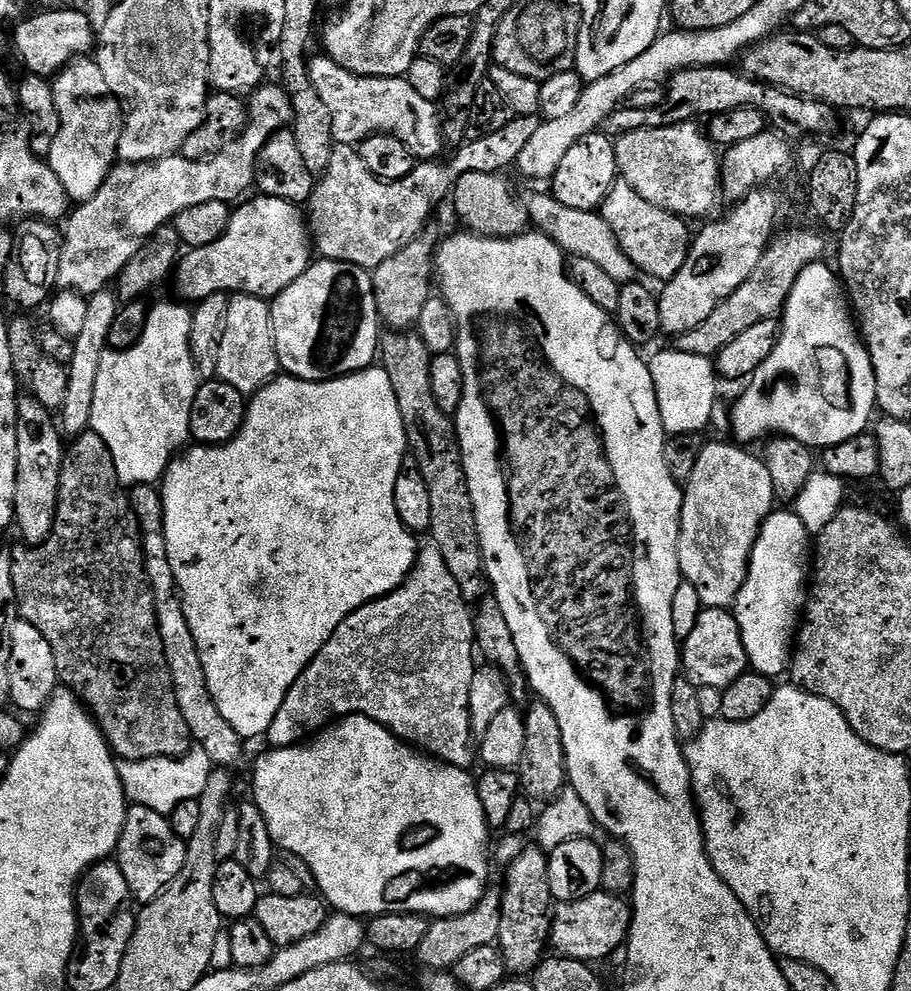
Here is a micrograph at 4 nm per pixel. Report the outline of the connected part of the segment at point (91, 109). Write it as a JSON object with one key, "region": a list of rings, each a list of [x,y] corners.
{"region":[[[92,58],[73,60],[52,80],[52,89],[54,102],[58,102],[61,128],[50,140],[52,149],[46,153],[46,159],[54,174],[58,174],[58,182],[62,182],[69,201],[83,202],[98,194],[117,163],[122,131],[121,104]]]}

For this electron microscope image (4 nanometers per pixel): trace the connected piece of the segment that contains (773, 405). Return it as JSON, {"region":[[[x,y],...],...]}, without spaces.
{"region":[[[827,263],[807,264],[798,274],[798,282],[794,282],[794,290],[790,290],[790,298],[784,303],[782,309],[782,323],[780,324],[780,337],[766,362],[758,366],[758,370],[747,381],[744,393],[736,400],[736,405],[732,404],[730,408],[730,432],[737,436],[735,439],[741,445],[751,445],[751,440],[763,441],[773,434],[777,436],[789,436],[798,442],[802,442],[806,447],[813,450],[823,450],[833,448],[858,434],[862,434],[868,427],[868,419],[871,418],[872,412],[876,408],[876,379],[874,378],[874,366],[868,353],[868,348],[864,344],[861,333],[854,323],[853,313],[850,311],[849,301],[846,299],[845,289],[842,287],[842,281],[835,271],[832,272],[827,268]]]}

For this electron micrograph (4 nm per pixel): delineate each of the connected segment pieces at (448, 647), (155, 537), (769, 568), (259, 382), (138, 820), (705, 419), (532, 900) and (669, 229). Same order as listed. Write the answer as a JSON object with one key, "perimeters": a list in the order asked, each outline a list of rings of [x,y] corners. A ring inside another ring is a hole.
{"perimeters":[[[[427,547],[417,551],[416,564],[403,584],[390,594],[354,610],[354,614],[347,616],[338,630],[334,630],[320,653],[304,667],[303,674],[296,679],[294,686],[290,686],[282,706],[278,706],[278,714],[274,714],[274,722],[268,727],[266,740],[272,748],[293,748],[337,718],[365,716],[437,760],[465,770],[473,767],[470,682],[474,682],[478,667],[478,656],[474,651],[474,612],[460,593],[458,582],[454,582],[454,574],[450,574],[446,567],[442,550]]],[[[138,484],[131,489],[130,499],[132,509],[136,511],[140,523],[140,531],[143,533],[144,565],[148,584],[156,599],[156,617],[166,662],[170,666],[170,678],[174,682],[174,690],[178,698],[178,710],[182,710],[182,718],[186,718],[186,726],[190,726],[195,747],[206,750],[206,755],[210,757],[213,766],[220,770],[235,769],[235,764],[244,756],[245,741],[238,734],[238,730],[234,730],[234,726],[230,726],[230,722],[222,718],[222,710],[218,710],[206,686],[206,670],[198,654],[198,642],[194,642],[194,634],[190,634],[184,603],[174,578],[174,566],[170,566],[170,554],[166,554],[164,501],[161,493],[151,484]]],[[[773,511],[760,527],[758,538],[754,542],[752,556],[748,560],[746,582],[734,605],[734,615],[740,627],[742,646],[748,655],[751,671],[769,678],[777,678],[789,671],[794,641],[800,627],[804,605],[806,603],[806,581],[810,576],[810,533],[803,525],[802,518],[795,511]]],[[[233,295],[229,299],[226,310],[222,346],[218,350],[216,359],[216,376],[230,382],[234,390],[238,390],[248,398],[276,379],[280,371],[280,359],[276,353],[272,309],[269,301],[262,296]]],[[[132,804],[124,819],[124,829],[114,853],[114,859],[130,886],[132,899],[143,906],[156,900],[180,876],[188,857],[188,845],[174,834],[171,819],[163,812],[155,812],[141,804]]],[[[679,350],[660,352],[647,361],[658,398],[658,414],[668,436],[681,436],[691,432],[700,434],[712,423],[712,411],[718,401],[716,380],[718,373],[713,361],[707,356],[690,354]]],[[[539,846],[531,847],[525,847],[521,850],[518,858],[514,858],[512,864],[507,865],[506,872],[508,872],[508,877],[504,880],[504,888],[502,887],[502,895],[500,897],[502,922],[500,923],[498,947],[504,954],[505,969],[512,974],[531,973],[536,965],[545,959],[546,952],[544,952],[544,944],[546,948],[550,940],[549,916],[554,901],[552,891],[550,890],[550,882],[548,881],[549,853]]],[[[617,182],[608,191],[608,196],[598,209],[601,216],[614,230],[614,238],[618,238],[618,244],[637,273],[653,276],[659,282],[667,282],[682,270],[686,262],[688,252],[692,248],[693,233],[688,233],[688,228],[683,219],[667,212],[665,208],[654,206],[654,202],[646,202],[634,186]]]]}

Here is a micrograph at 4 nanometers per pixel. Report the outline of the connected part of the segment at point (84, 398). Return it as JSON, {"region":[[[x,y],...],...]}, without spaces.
{"region":[[[111,289],[98,291],[89,297],[85,325],[82,326],[82,334],[78,334],[74,338],[73,358],[67,365],[68,389],[64,406],[58,412],[58,424],[65,437],[75,438],[82,435],[83,432],[89,431],[94,406],[94,382],[98,382],[100,357],[106,351],[108,336],[119,315],[119,309],[119,299]]]}

